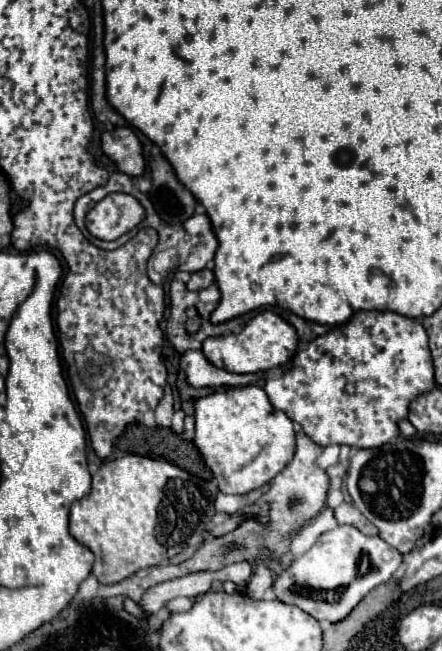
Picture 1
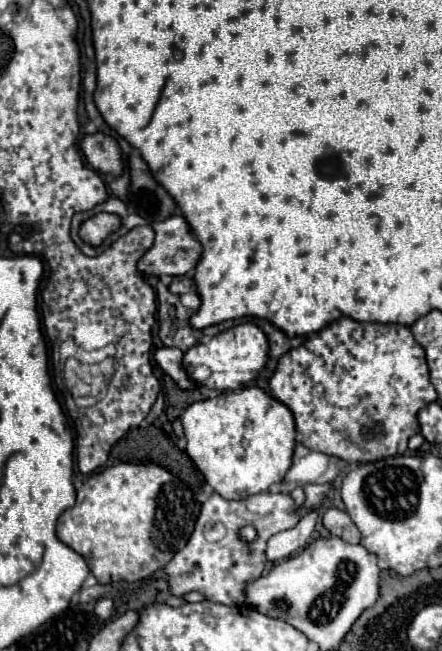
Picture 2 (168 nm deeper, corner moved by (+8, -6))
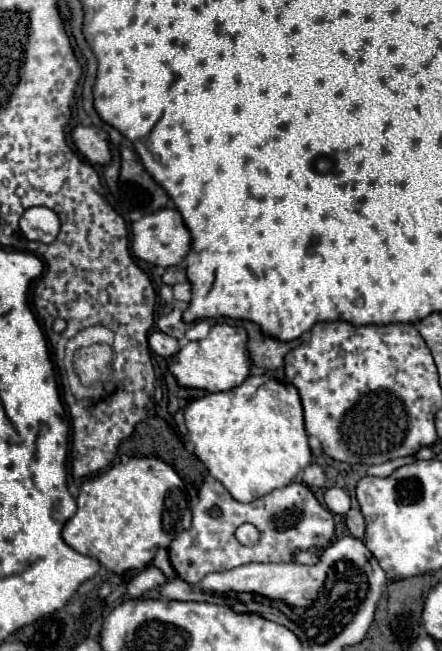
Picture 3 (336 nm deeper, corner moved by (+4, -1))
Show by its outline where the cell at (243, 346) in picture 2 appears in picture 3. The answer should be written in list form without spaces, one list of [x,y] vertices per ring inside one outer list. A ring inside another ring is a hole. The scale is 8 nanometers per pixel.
[[[226,323],[214,325],[206,339],[186,343],[176,355],[166,359],[178,385],[204,391],[228,391],[238,387],[250,375],[250,357],[246,357],[246,331]]]

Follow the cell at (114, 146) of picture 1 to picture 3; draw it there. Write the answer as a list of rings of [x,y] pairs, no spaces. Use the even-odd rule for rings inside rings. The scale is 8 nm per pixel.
[[[74,127],[70,133],[76,149],[90,161],[98,165],[106,165],[110,161],[110,145],[106,131],[98,127]]]

